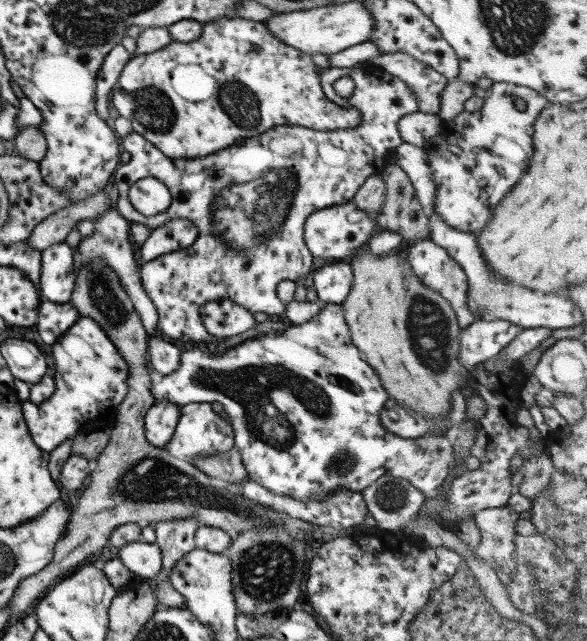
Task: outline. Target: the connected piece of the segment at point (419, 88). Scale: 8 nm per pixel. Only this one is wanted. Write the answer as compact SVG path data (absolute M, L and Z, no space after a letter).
M381 52L379 56L357 65L361 63L375 65L402 80L405 86L409 87L409 91L413 91L419 112L437 114L439 92L445 88L449 80L429 65L403 52Z

